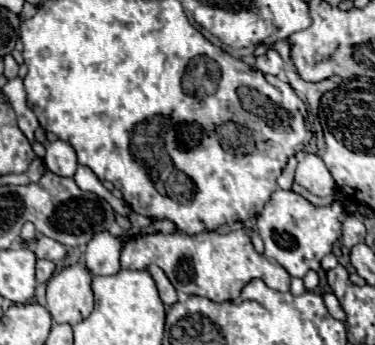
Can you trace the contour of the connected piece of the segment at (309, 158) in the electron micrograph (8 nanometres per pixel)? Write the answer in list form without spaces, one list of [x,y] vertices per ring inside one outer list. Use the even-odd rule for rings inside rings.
[[[316,153],[298,155],[298,167],[294,173],[294,181],[318,197],[328,197],[336,193],[334,177]]]

